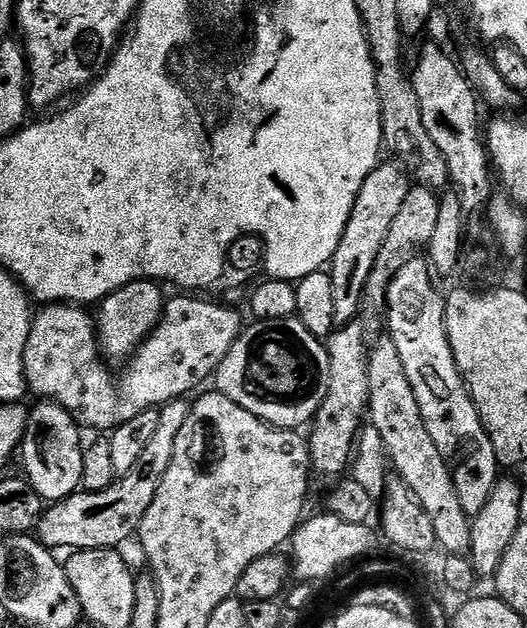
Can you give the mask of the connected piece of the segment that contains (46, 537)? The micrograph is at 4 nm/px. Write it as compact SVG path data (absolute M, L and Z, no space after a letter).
M183 398L169 400L158 408L160 422L156 425L156 434L144 454L142 463L137 464L127 476L115 479L112 486L99 492L79 490L66 500L51 503L38 519L37 539L47 548L59 550L81 550L83 548L113 548L133 537L142 525L144 514L148 514L148 506L152 506L152 498L156 498L156 490L160 490L160 482L164 482L164 474L168 474L168 466L172 466L172 454L176 450L176 434L180 434L180 426L188 422L191 401Z

